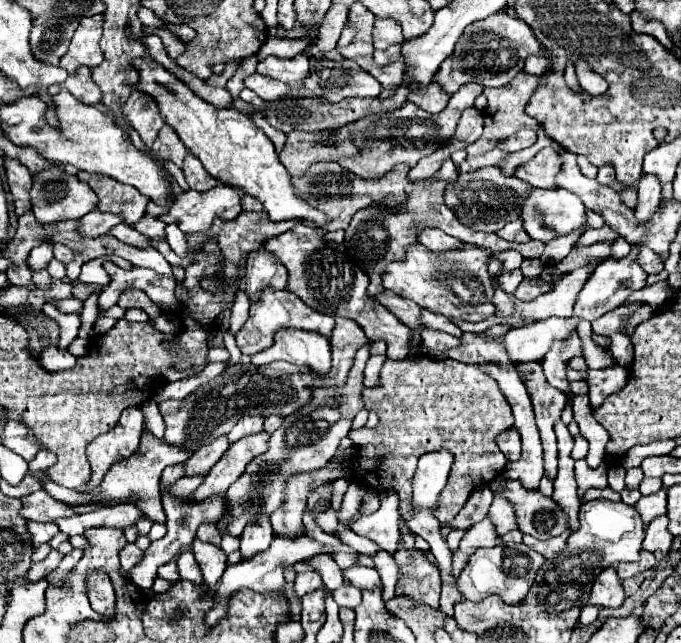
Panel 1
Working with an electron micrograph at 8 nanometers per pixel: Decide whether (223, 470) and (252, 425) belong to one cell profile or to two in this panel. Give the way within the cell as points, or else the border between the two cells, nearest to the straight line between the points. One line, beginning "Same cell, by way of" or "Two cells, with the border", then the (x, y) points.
Two cells, with the border (230, 445), (236, 444), (236, 441), (240, 441), (240, 439), (244, 439), (244, 437), (249, 437), (255, 435), (256, 433), (261, 433), (263, 430)

